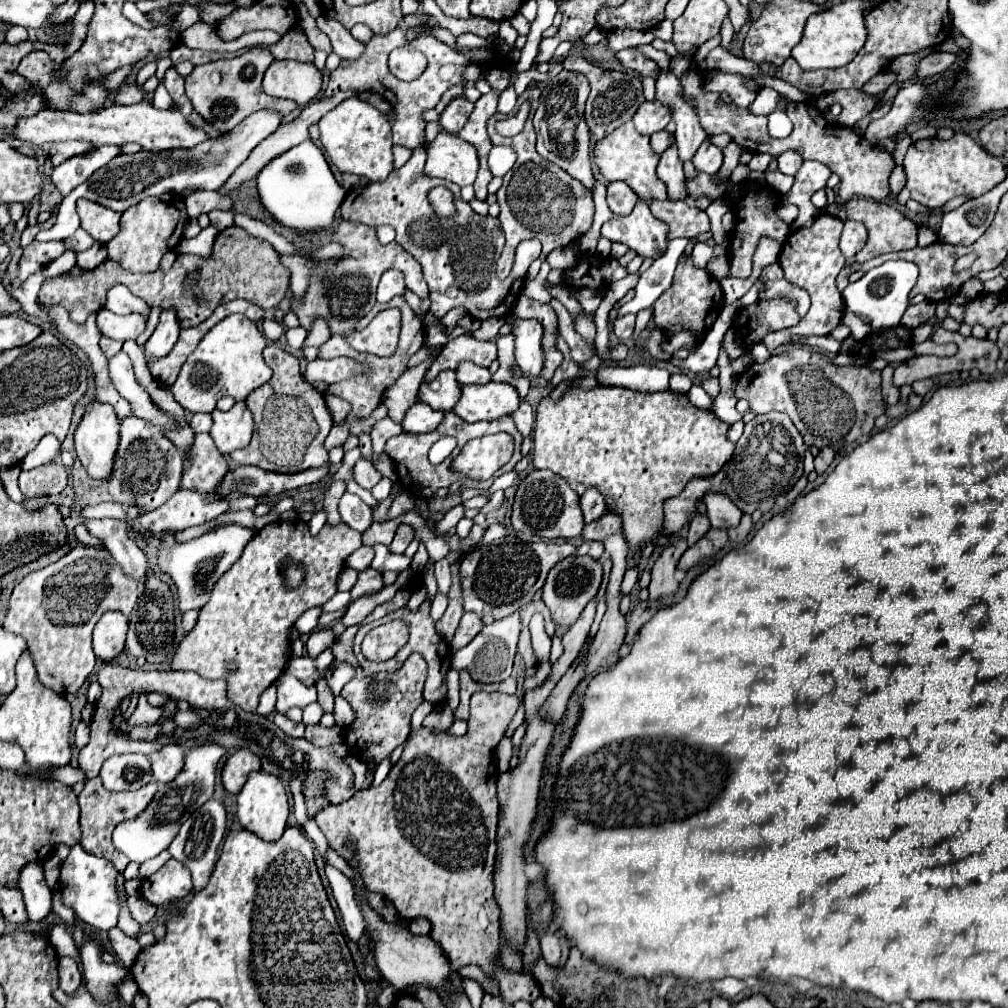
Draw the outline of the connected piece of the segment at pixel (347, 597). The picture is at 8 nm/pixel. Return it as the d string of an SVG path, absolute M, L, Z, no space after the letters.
M346 591L346 593L336 593L330 601L326 601L324 605L322 605L322 609L324 611L340 611L340 609L344 609L344 607L348 607L352 603L352 595Z

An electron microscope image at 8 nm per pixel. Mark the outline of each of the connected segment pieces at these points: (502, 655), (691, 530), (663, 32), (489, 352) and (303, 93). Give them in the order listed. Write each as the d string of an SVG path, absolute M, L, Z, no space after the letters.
M512 613L504 619L498 619L490 625L484 625L482 631L460 651L456 651L452 655L452 667L456 671L460 669L468 669L472 679L480 681L480 683L494 683L494 681L504 681L506 677L510 677L512 671L512 663L514 663L514 655L518 649L518 635L520 635L520 613Z
M696 513L694 519L692 519L690 525L688 525L688 545L694 545L708 529L710 529L708 517L702 515L702 513Z
M665 19L653 29L656 38L664 41L670 41L673 35L673 21Z
M460 335L452 339L446 349L442 349L442 355L426 371L424 381L436 377L440 371L456 369L460 361L472 361L472 363L480 363L482 367L488 367L494 359L496 359L496 343L478 341L470 335Z
M274 61L262 81L262 89L272 97L294 99L300 107L316 99L322 87L322 73L314 63Z

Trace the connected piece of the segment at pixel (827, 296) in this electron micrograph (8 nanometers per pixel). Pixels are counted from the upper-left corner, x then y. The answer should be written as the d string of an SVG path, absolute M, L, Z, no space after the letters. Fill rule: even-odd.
M822 213L808 229L798 229L788 235L778 263L782 265L784 277L790 283L808 291L812 305L798 325L780 329L776 333L768 333L764 337L764 345L768 347L768 351L774 351L778 345L788 343L790 335L828 335L842 321L844 299L842 299L842 293L836 289L836 277L844 267L846 259L840 253L840 233L842 233L842 221L834 215Z

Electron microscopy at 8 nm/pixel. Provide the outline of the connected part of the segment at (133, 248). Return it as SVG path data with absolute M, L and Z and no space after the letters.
M166 193L160 197L148 197L122 213L118 235L106 243L108 259L120 263L122 269L130 273L152 273L158 269L164 253L172 251L180 243L186 223L188 215L182 195Z

